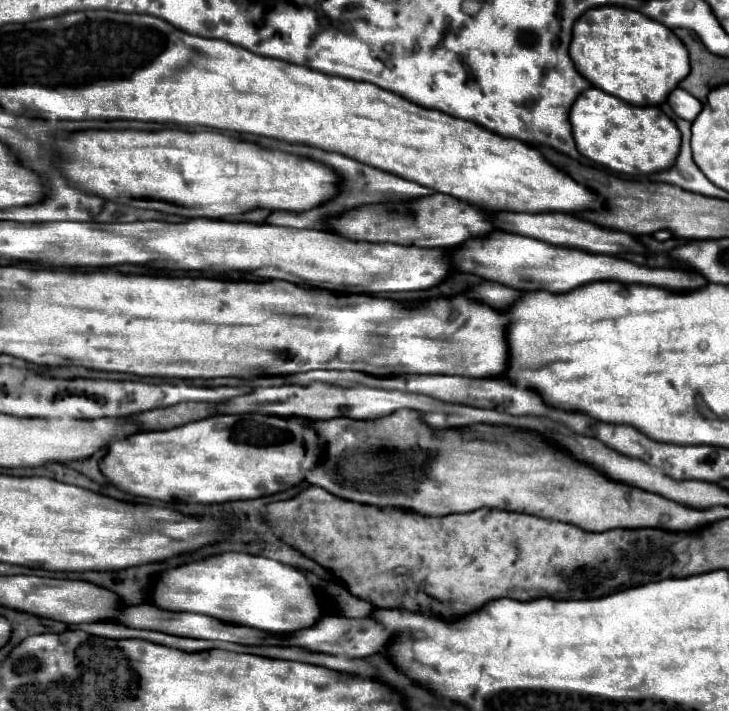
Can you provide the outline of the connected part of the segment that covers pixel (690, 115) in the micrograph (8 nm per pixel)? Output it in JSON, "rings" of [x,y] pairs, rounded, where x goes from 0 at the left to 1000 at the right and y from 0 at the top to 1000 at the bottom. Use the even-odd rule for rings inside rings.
{"rings":[[[926,124],[915,143],[931,166],[945,169],[945,172],[951,172],[951,166],[956,166],[959,155],[964,152],[964,146],[956,138],[951,138],[945,129],[940,129],[937,124]]]}

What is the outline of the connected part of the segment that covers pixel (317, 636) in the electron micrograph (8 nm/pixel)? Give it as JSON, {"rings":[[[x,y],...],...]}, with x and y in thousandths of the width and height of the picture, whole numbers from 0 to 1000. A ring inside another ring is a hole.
{"rings":[[[449,866],[449,869],[438,869],[438,875],[432,875],[432,880],[427,880],[427,886],[407,886],[405,892],[385,892],[383,900],[388,903],[388,909],[405,909],[405,911],[416,911],[424,917],[501,925],[501,923],[520,917],[531,906],[534,892],[520,878],[514,878],[503,869],[492,869],[492,872],[471,869],[468,872],[465,866]]]}

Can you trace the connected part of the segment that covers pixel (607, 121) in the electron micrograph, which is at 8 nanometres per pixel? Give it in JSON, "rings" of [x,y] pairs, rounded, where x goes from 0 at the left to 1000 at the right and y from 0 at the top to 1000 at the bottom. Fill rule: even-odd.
{"rings":[[[822,124],[802,127],[783,152],[786,194],[791,211],[846,245],[879,250],[898,245],[901,239],[915,239],[931,217],[931,180],[926,172],[907,158],[901,149],[866,149],[855,141],[830,132]]]}

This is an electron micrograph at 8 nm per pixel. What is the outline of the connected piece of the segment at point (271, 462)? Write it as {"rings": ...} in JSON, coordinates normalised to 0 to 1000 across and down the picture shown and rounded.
{"rings":[[[333,582],[289,585],[235,605],[188,608],[155,622],[150,636],[139,644],[136,661],[166,692],[221,706],[254,703],[257,709],[289,709],[358,700],[410,681],[418,672],[418,664],[427,661],[438,647],[440,630],[435,616],[421,602],[421,594],[424,591],[413,588]]]}

